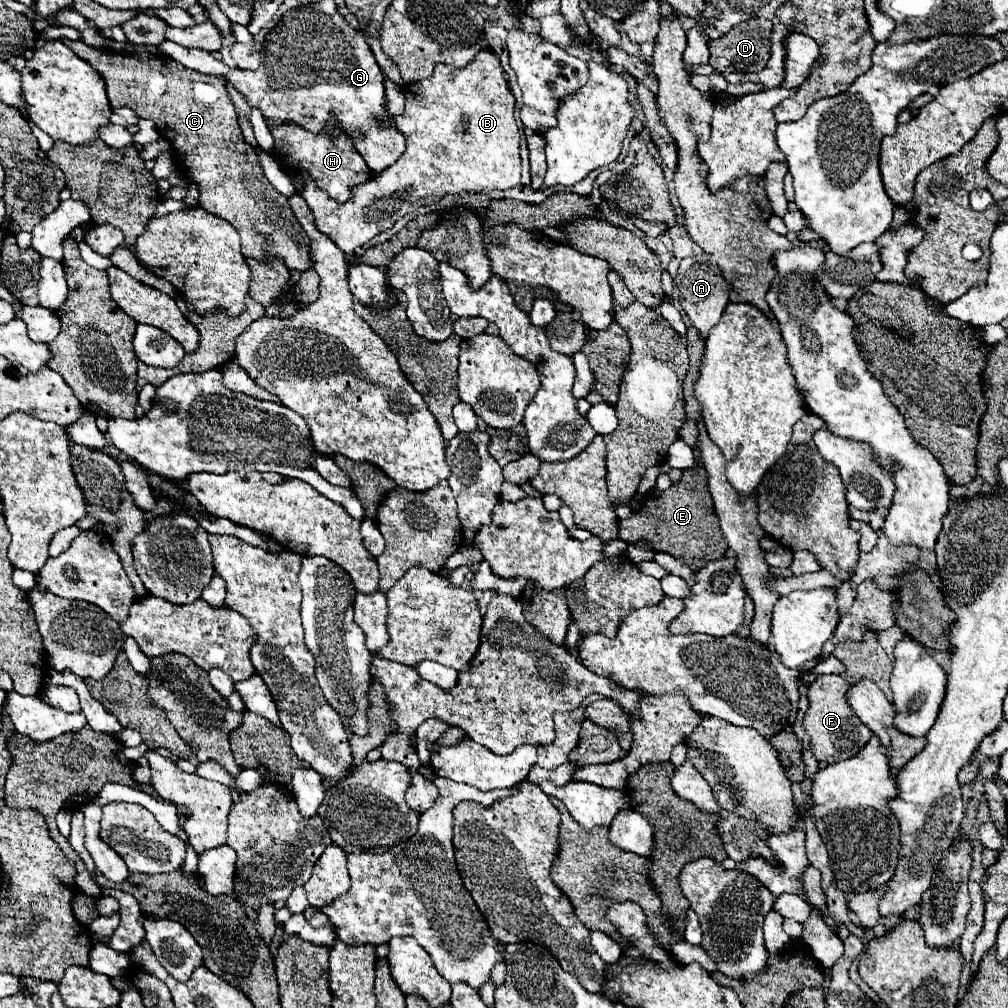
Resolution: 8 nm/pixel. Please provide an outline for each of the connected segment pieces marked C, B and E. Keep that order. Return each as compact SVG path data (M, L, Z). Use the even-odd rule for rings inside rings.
M62 38L62 42L70 50L74 50L76 56L90 62L102 74L112 108L128 106L138 114L138 118L148 118L156 124L158 134L172 144L176 164L182 166L184 170L188 170L188 172L182 172L182 176L188 182L198 184L198 190L200 190L198 206L204 208L206 212L230 222L236 228L236 232L240 234L242 254L246 258L264 260L268 256L280 256L280 258L284 258L284 262L290 270L306 272L310 268L308 236L304 234L304 230L300 230L300 224L296 222L296 216L290 210L288 198L278 194L274 190L274 186L266 180L262 166L258 162L256 150L244 140L236 110L226 92L226 80L222 76L200 74L200 72L188 70L164 54L140 58L136 54L124 54L124 52L102 52L108 48L94 48L84 42L74 42L68 38Z
M482 50L466 68L436 66L432 78L406 86L404 96L406 112L400 118L394 118L398 132L402 132L406 138L404 156L386 168L376 180L354 186L350 200L338 204L316 186L308 172L300 172L304 182L302 198L314 214L316 228L326 234L346 256L350 256L356 248L368 244L368 240L380 232L392 228L404 214L438 202L446 194L480 192L486 188L508 190L520 184L520 134L514 120L514 96L508 88L500 60L492 50Z
M698 462L698 468L684 470L684 476L668 490L660 492L648 492L642 500L640 510L634 510L630 518L620 520L620 532L618 538L622 538L626 544L632 542L648 542L654 552L666 552L674 558L686 562L692 570L704 568L710 560L718 560L726 554L726 538L720 530L718 516L714 514L714 504L710 500L708 488L708 476L702 464Z

